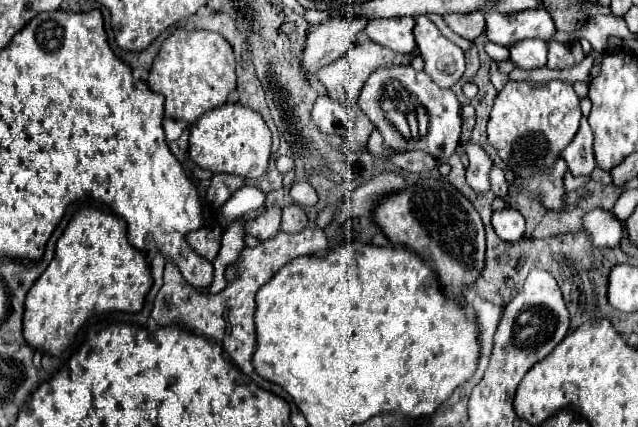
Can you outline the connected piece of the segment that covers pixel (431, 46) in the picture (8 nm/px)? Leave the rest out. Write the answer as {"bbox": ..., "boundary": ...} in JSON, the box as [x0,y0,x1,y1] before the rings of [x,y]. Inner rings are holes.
{"bbox":[414,16,464,88],"boundary":[[[426,16],[416,18],[414,36],[420,56],[426,62],[424,72],[432,78],[436,86],[452,88],[464,72],[462,48],[452,44],[448,38],[444,38],[440,30]]]}

